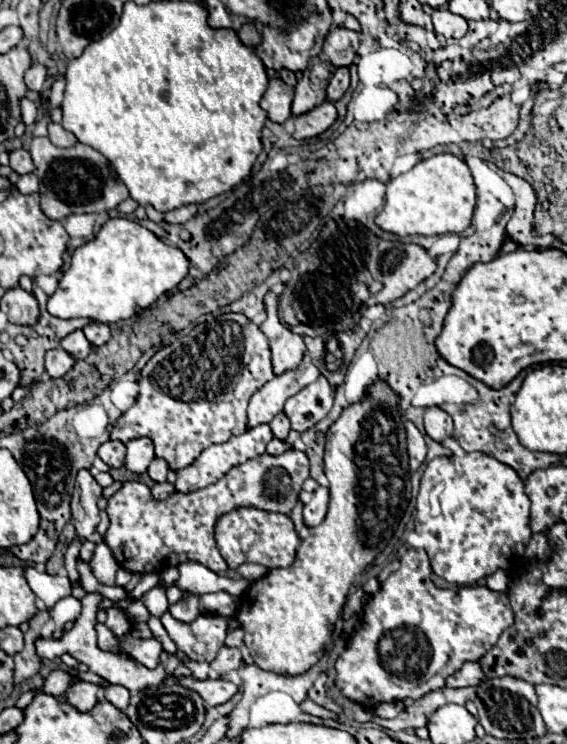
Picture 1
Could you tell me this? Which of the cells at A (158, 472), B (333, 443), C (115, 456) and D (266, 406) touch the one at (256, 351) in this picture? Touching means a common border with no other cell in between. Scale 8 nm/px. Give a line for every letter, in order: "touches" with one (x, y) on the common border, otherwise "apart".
A: touches (164, 461)
B: apart
C: touches (119, 441)
D: touches (251, 396)

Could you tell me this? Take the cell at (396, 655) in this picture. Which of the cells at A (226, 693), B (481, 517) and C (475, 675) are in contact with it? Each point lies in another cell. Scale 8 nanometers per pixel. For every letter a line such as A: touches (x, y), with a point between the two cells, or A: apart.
A: apart
B: touches (428, 560)
C: touches (459, 669)

